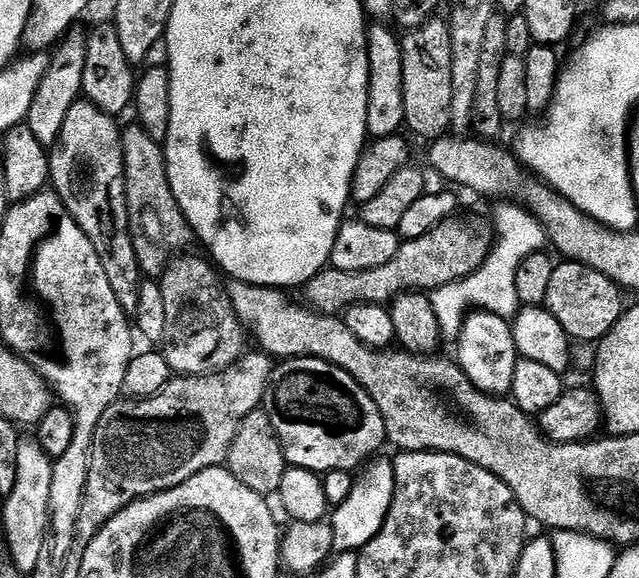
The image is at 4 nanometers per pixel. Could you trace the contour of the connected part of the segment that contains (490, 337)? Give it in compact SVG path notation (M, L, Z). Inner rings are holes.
M473 313L466 318L461 333L456 340L459 364L465 376L487 395L505 397L512 392L515 365L519 358L516 343L513 340L513 328L510 320L500 319L498 315Z

